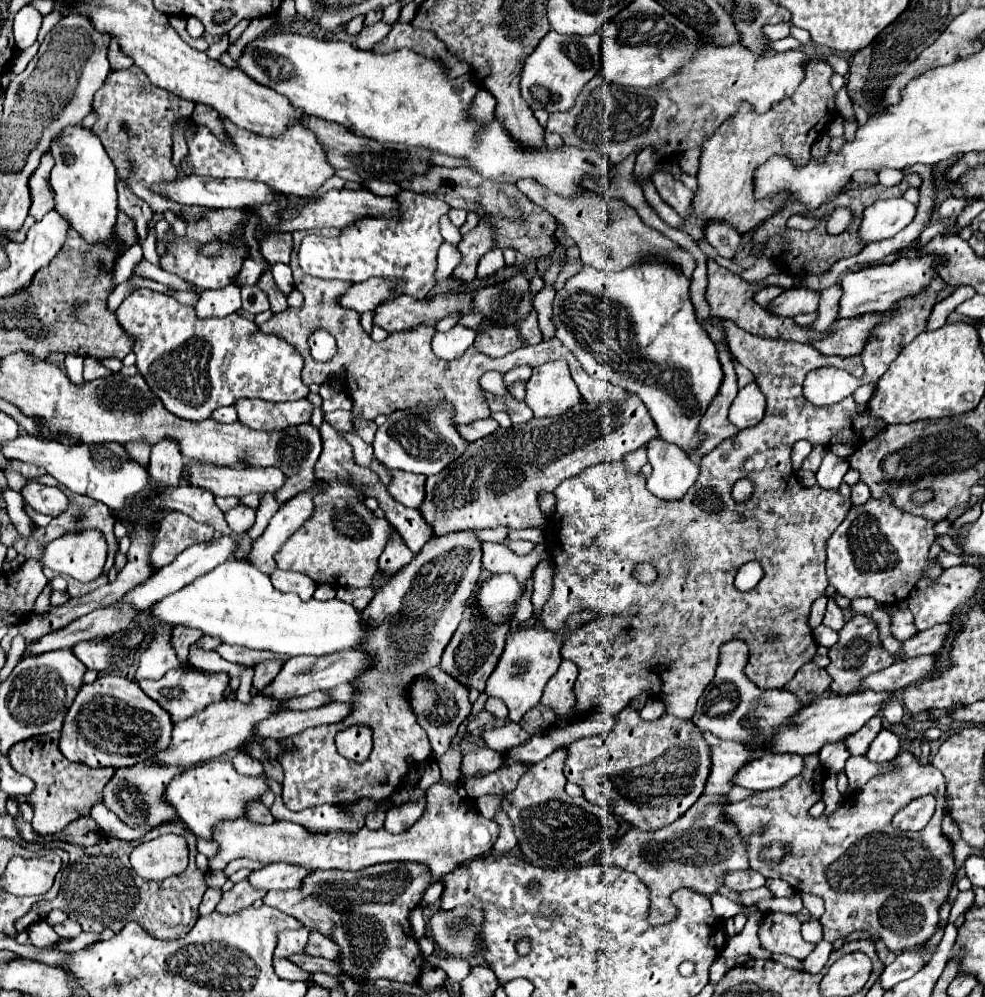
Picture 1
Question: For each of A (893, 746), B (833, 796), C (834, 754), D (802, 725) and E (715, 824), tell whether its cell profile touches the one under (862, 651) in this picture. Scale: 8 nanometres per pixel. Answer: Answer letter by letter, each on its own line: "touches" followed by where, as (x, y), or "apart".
A: apart
B: apart
C: apart
D: touches (843, 694)
E: apart

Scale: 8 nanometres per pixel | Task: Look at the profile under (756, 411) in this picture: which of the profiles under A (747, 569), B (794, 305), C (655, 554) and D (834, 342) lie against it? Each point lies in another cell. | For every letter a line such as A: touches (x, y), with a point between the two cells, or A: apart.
A: apart
B: apart
C: touches (765, 407)
D: apart

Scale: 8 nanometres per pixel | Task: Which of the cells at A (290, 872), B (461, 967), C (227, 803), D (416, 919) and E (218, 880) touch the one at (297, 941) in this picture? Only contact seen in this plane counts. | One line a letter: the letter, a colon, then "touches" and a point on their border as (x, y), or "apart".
A: apart
B: apart
C: apart
D: apart
E: apart

